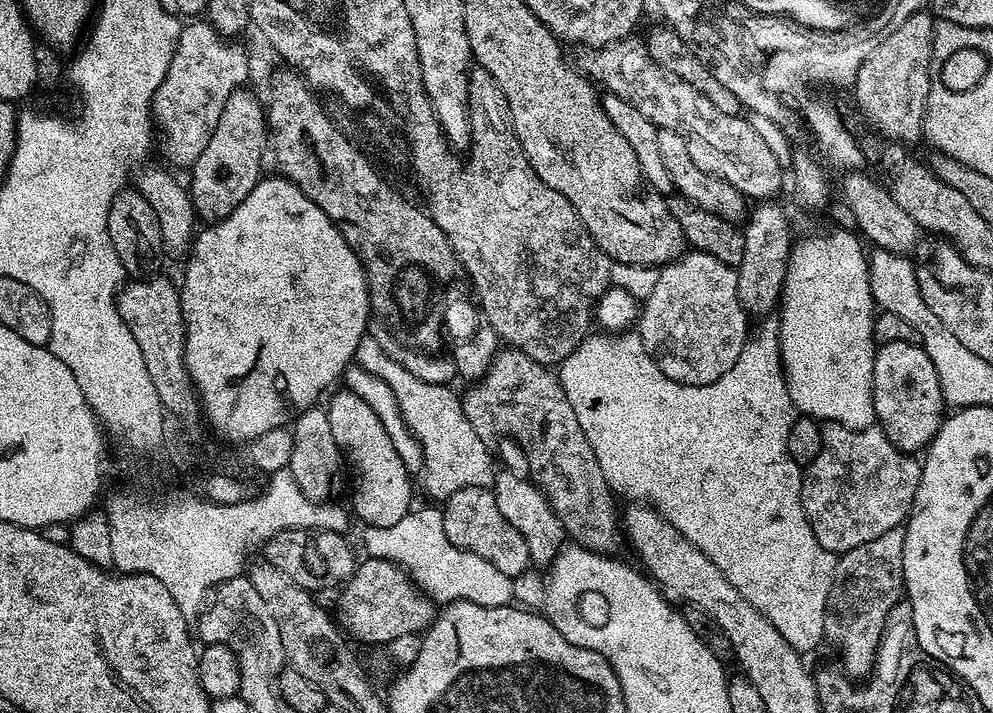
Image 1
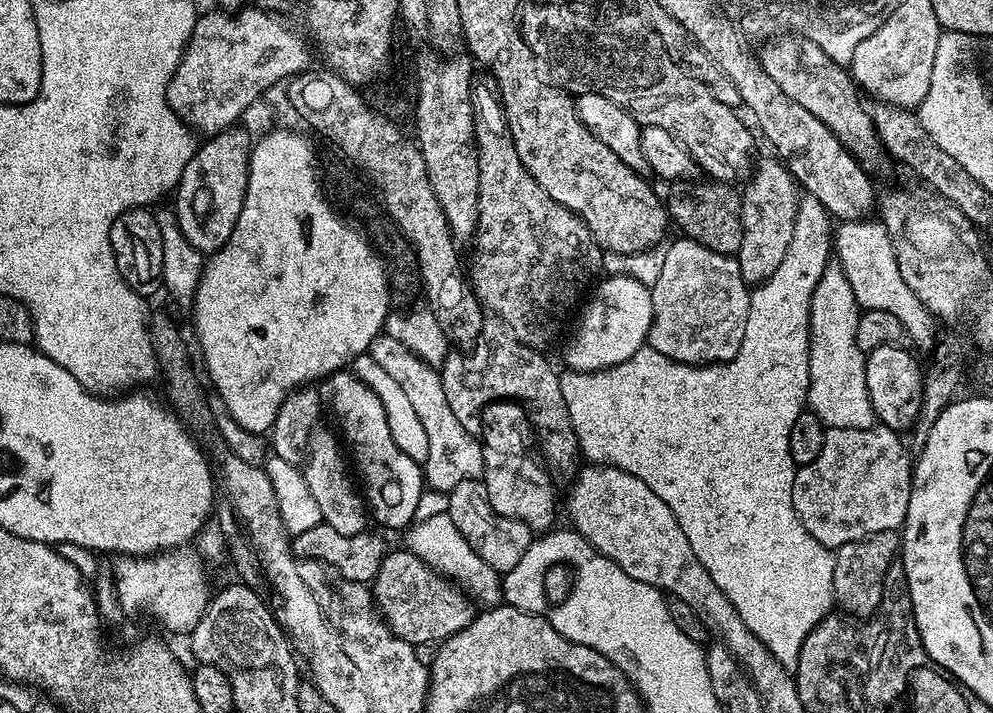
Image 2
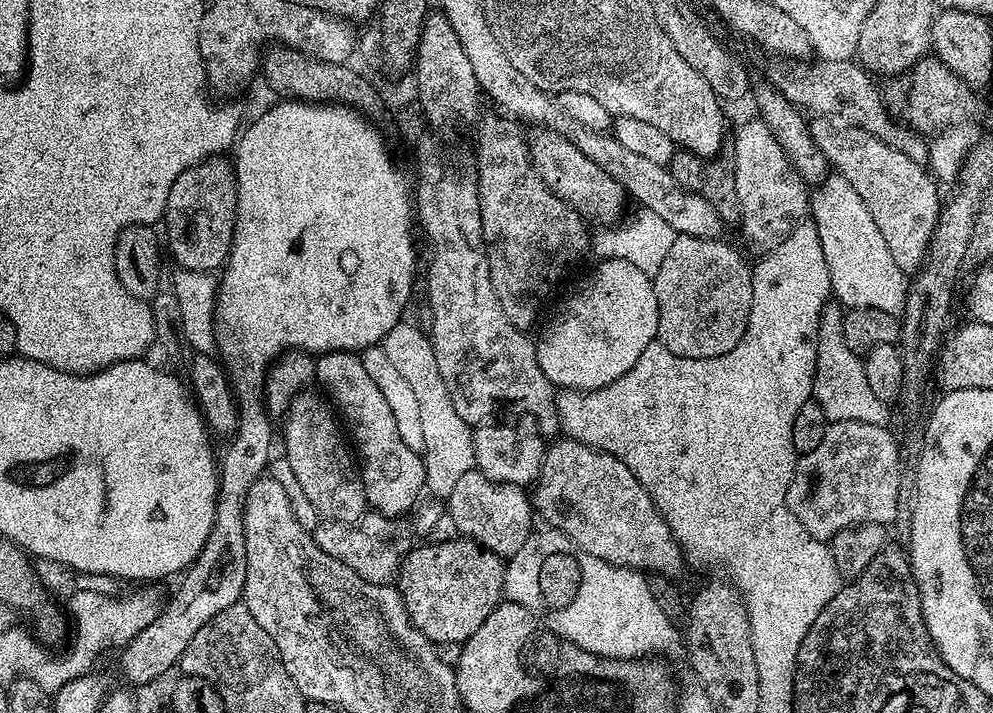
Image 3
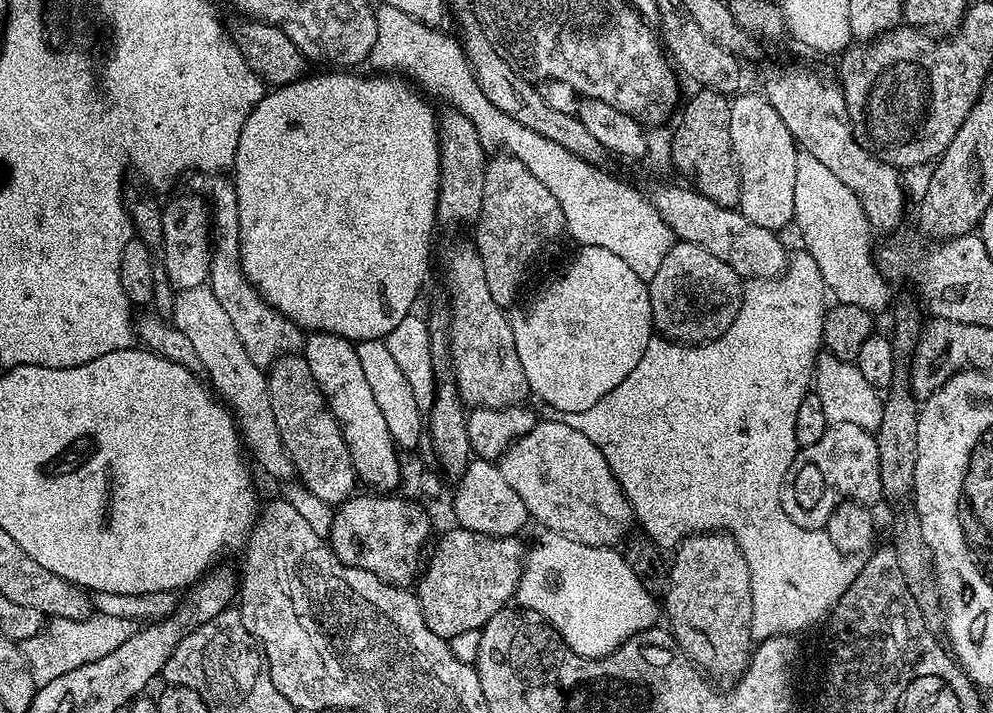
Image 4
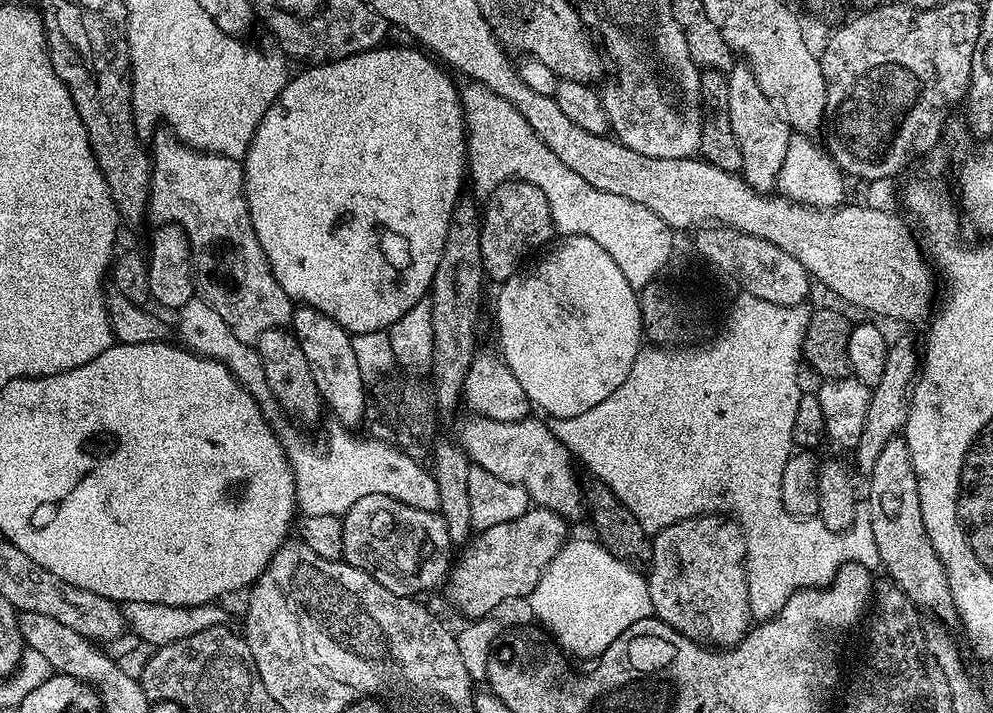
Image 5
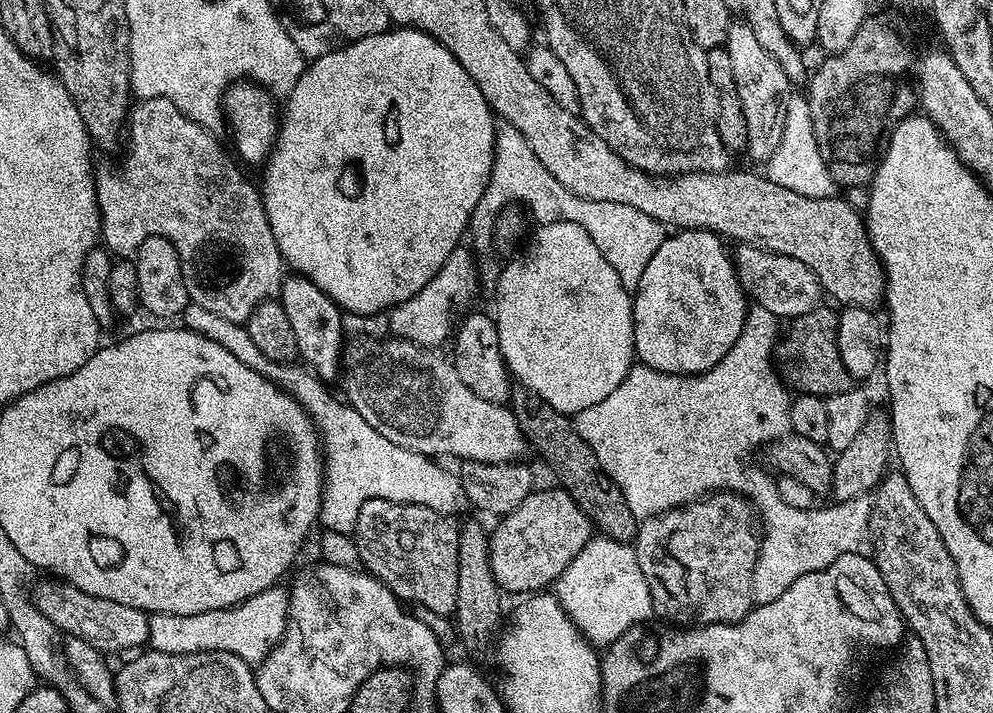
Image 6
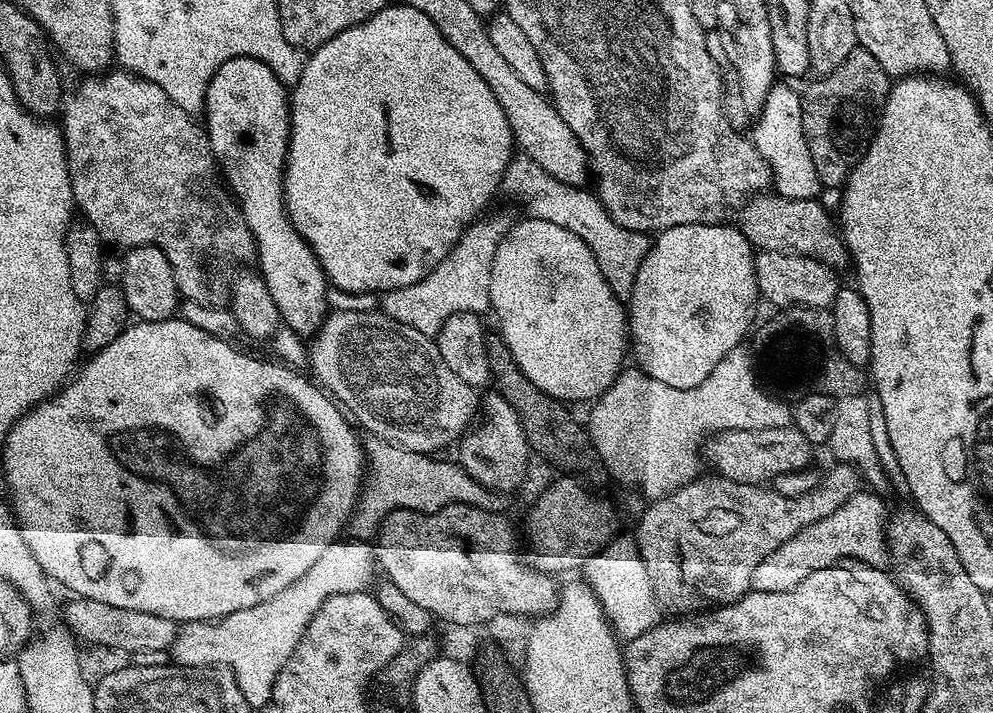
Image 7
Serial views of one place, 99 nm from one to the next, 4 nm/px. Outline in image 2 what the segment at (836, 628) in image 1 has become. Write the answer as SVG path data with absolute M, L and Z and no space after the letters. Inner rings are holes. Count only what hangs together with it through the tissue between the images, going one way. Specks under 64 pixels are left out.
M879 532L873 536L862 538L858 542L850 542L846 546L835 549L834 555L834 590L832 595L835 603L845 608L843 611L852 618L867 618L876 611L878 602L884 593L884 575L886 570L897 559L898 553L902 548L902 540L896 532Z

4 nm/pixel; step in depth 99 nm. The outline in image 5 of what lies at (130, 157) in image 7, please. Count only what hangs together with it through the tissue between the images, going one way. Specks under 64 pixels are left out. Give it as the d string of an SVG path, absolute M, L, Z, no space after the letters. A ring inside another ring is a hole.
M157 131L151 137L152 177L148 195L148 216L154 218L156 224L177 224L188 236L193 269L197 273L205 272L208 275L204 280L203 299L211 308L216 308L218 314L222 314L232 333L242 343L255 345L256 339L268 328L279 328L289 323L290 301L270 270L266 254L258 242L258 234L254 234L254 222L250 222L250 210L244 193L244 165L241 161L226 158L217 152L199 152L197 148L191 148L189 144L176 139L171 131L163 131ZM224 268L228 268L229 276L225 288L216 277L223 274Z

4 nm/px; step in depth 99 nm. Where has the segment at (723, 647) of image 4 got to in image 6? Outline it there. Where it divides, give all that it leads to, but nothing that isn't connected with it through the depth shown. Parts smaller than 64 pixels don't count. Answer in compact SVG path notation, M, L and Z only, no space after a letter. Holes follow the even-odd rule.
M715 491L689 504L645 519L637 527L634 547L646 586L650 586L653 613L661 621L676 626L685 622L696 626L733 624L742 619L754 607L752 571L756 568L760 553L760 536L757 532L757 513L740 492Z

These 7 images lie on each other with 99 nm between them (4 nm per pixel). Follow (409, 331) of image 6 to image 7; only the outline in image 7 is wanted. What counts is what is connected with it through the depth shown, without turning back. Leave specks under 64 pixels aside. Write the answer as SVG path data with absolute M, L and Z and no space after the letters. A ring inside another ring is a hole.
M492 216L481 219L472 224L462 234L462 238L418 282L410 286L402 286L398 290L390 290L383 293L382 310L389 321L397 324L405 324L422 334L435 336L440 333L446 318L450 318L459 312L487 313L490 308L490 274L492 273L492 256L500 245L500 238L508 231L509 221L504 221L500 216Z

